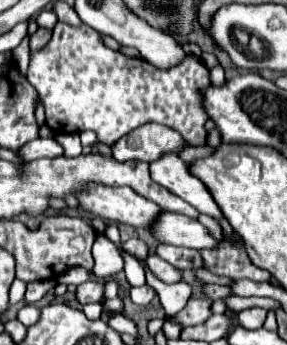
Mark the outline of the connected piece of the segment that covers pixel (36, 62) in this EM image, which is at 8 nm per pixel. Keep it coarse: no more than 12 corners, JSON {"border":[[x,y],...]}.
{"border":[[58,21],[30,53],[56,133],[206,139],[200,57],[162,71]]}

